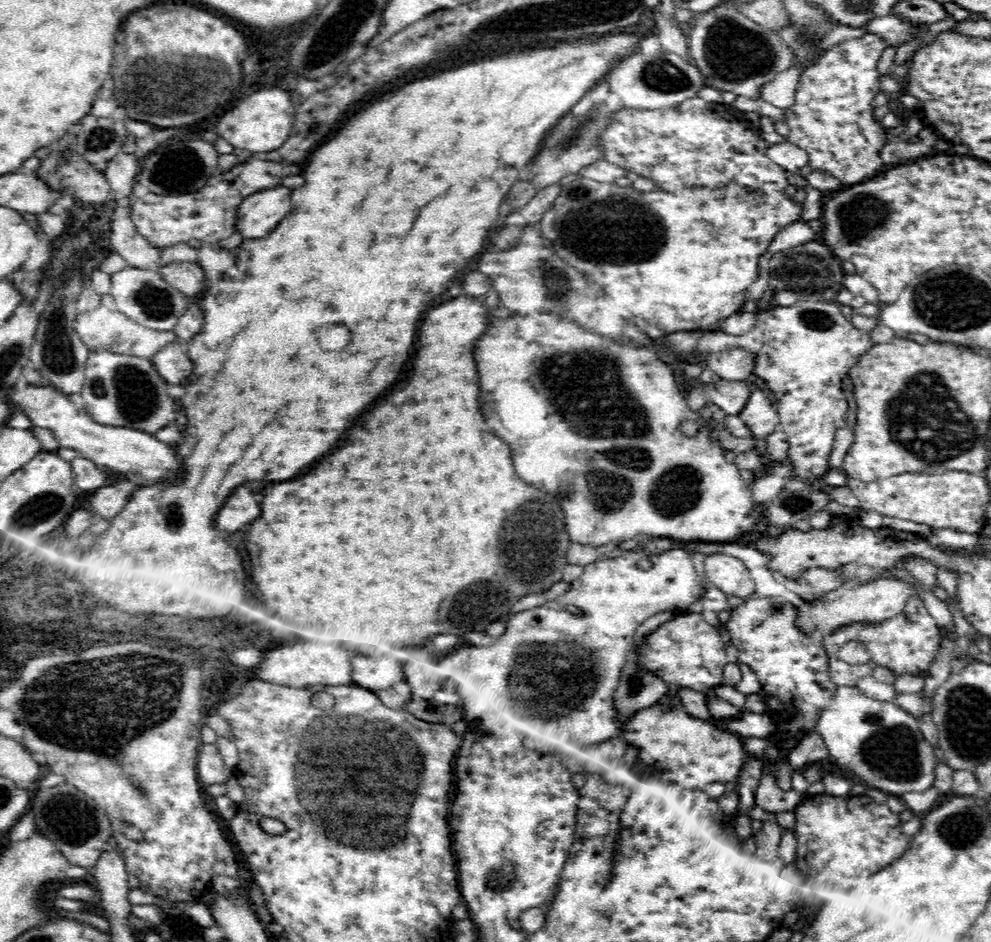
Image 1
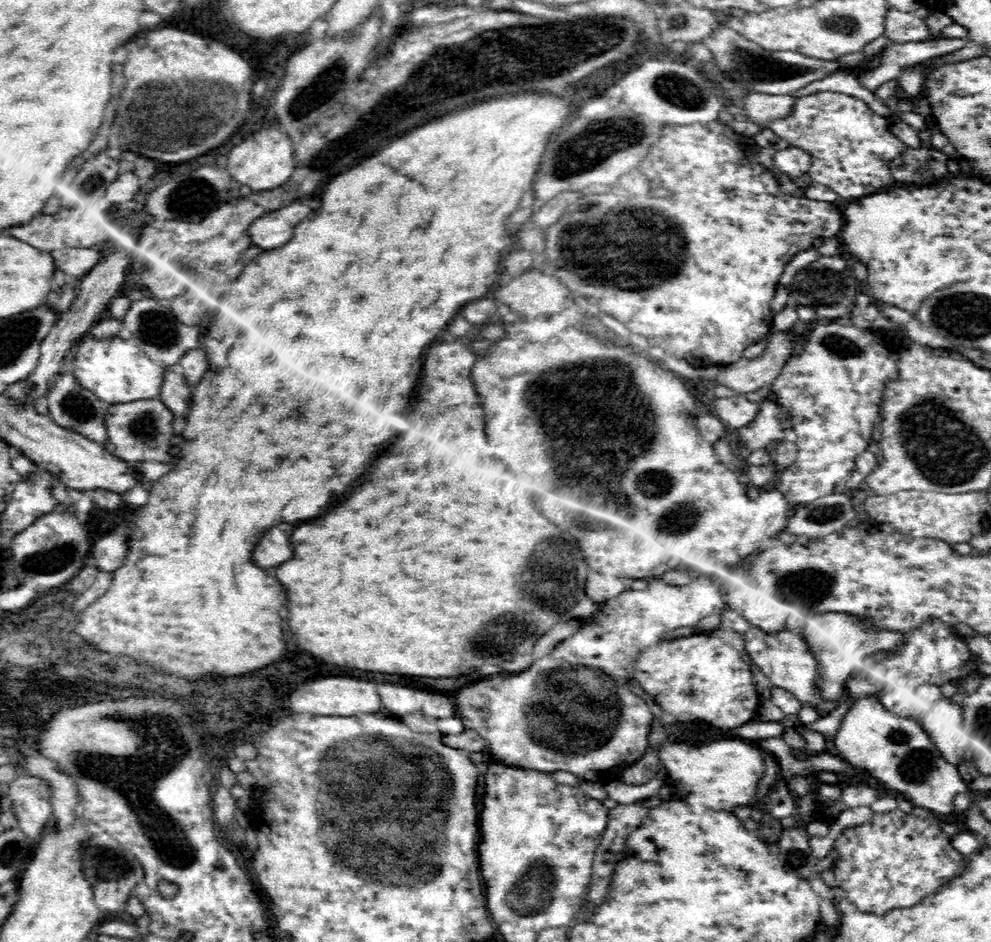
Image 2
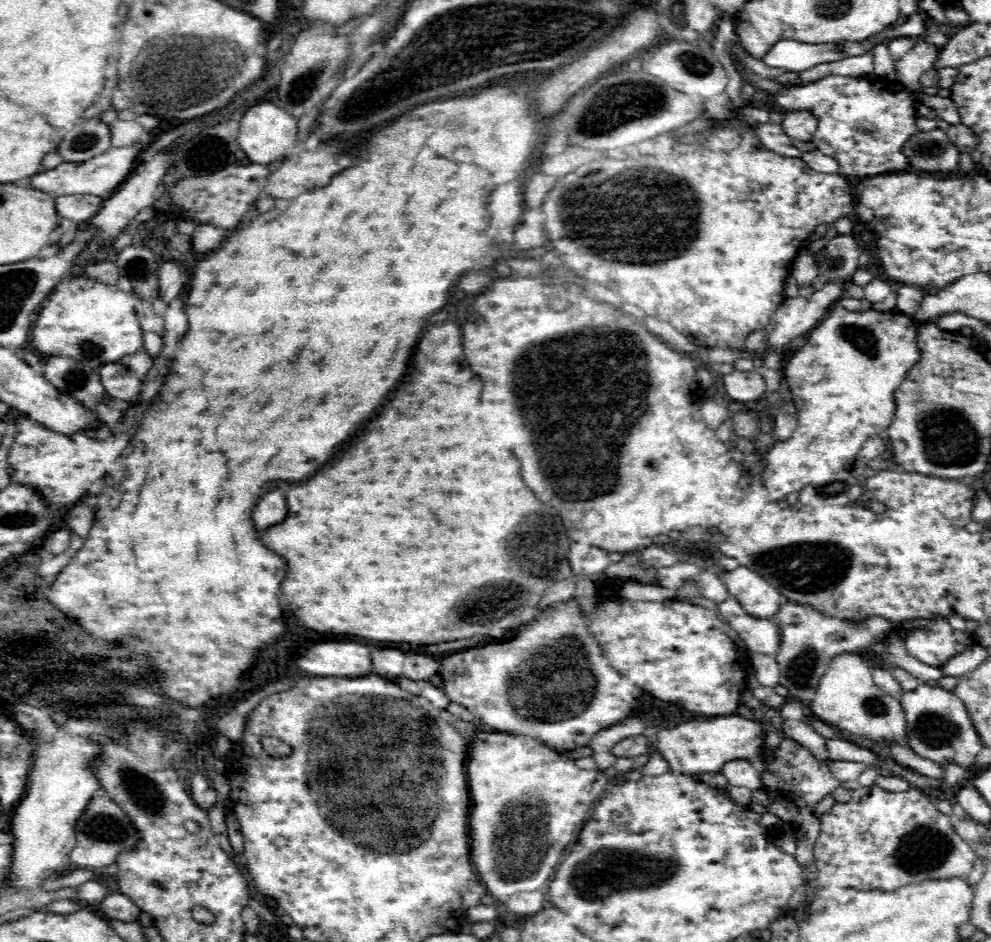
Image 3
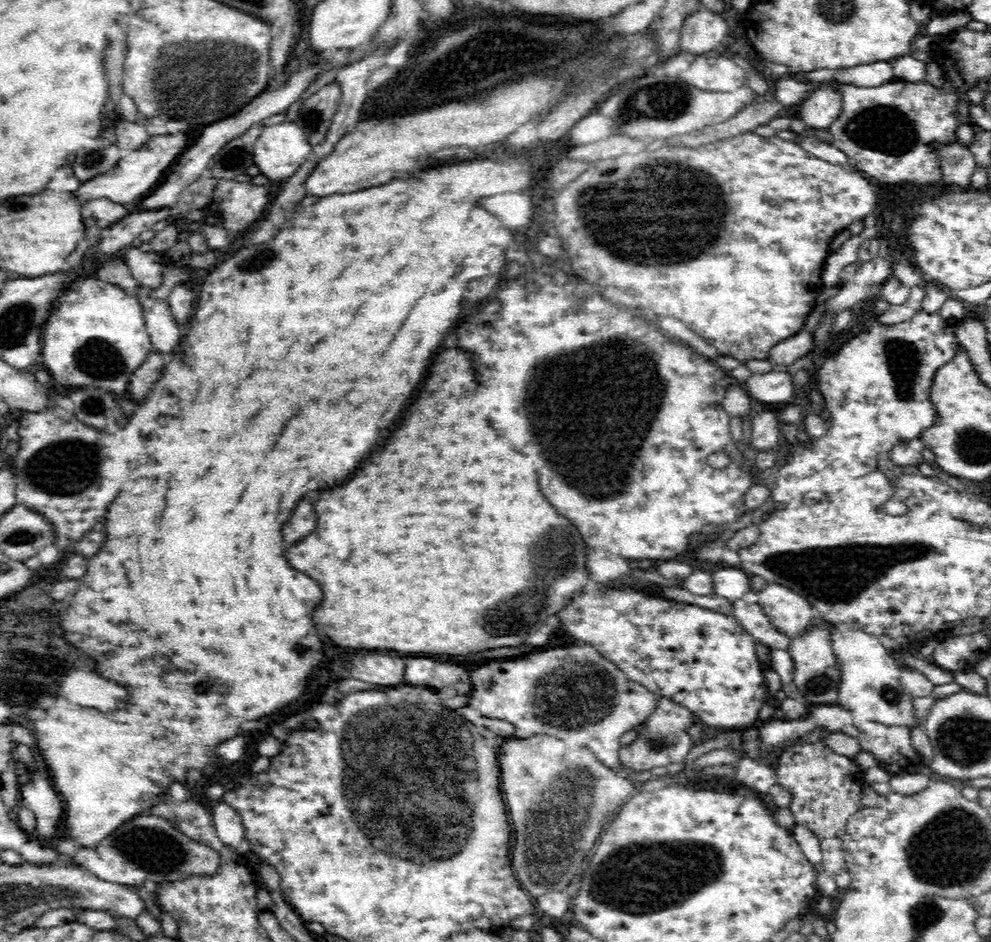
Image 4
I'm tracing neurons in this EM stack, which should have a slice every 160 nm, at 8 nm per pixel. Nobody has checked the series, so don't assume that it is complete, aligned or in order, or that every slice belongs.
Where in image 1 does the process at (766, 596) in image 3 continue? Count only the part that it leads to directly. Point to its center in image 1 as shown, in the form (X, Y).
(731, 575)

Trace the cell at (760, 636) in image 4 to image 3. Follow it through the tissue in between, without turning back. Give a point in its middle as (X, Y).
(762, 635)

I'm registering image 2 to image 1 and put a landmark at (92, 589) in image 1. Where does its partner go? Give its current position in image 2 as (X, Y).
(108, 623)

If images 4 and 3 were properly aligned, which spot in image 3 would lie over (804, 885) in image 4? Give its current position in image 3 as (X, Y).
(774, 885)

